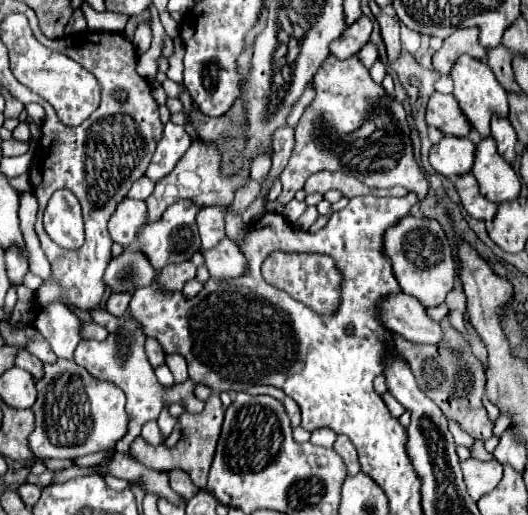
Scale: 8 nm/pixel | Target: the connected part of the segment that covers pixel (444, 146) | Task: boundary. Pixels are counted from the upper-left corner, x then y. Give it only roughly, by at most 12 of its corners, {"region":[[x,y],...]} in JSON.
{"region":[[444,136],[430,150],[442,176],[466,174],[476,146],[468,138]]}

